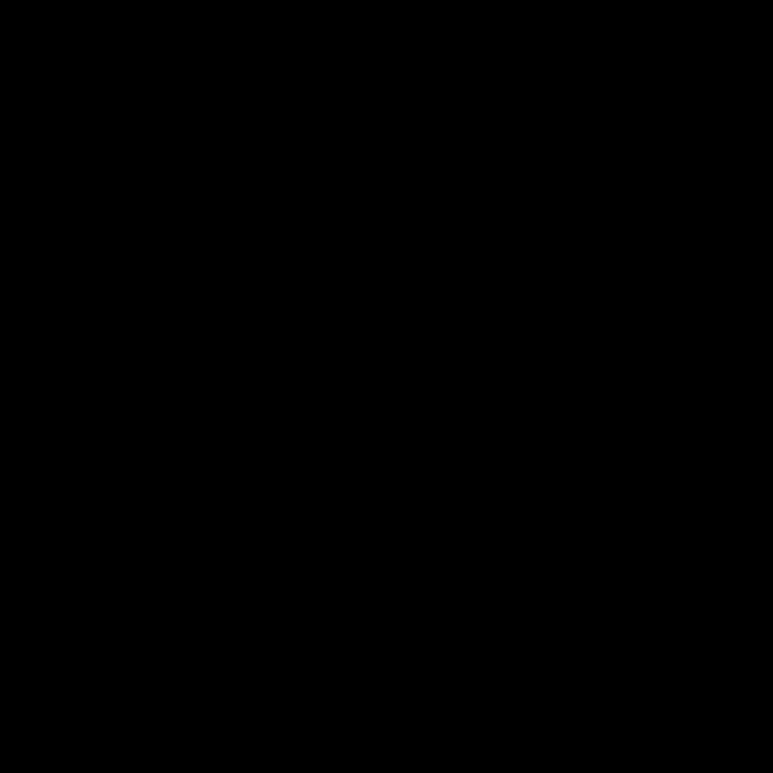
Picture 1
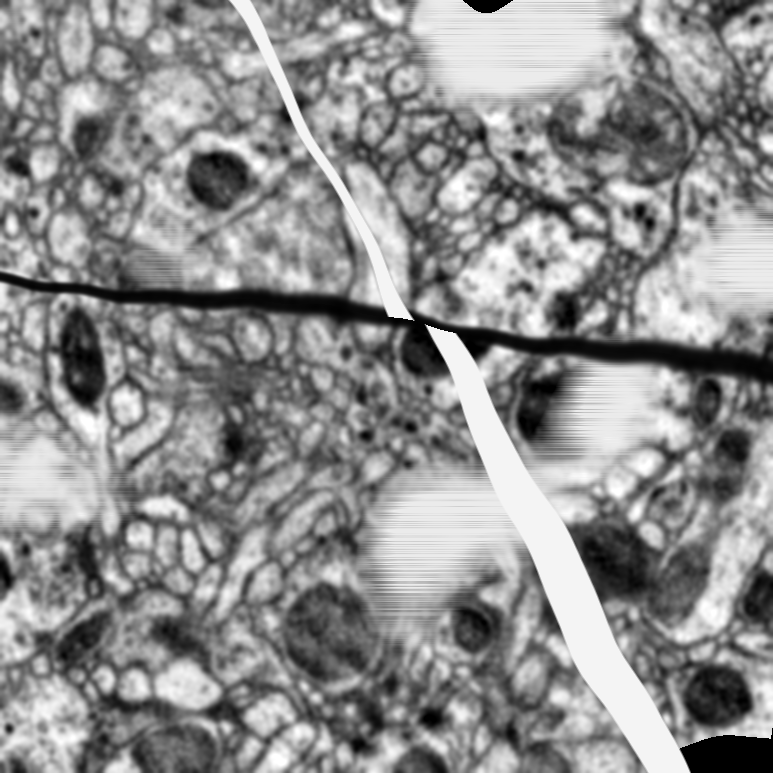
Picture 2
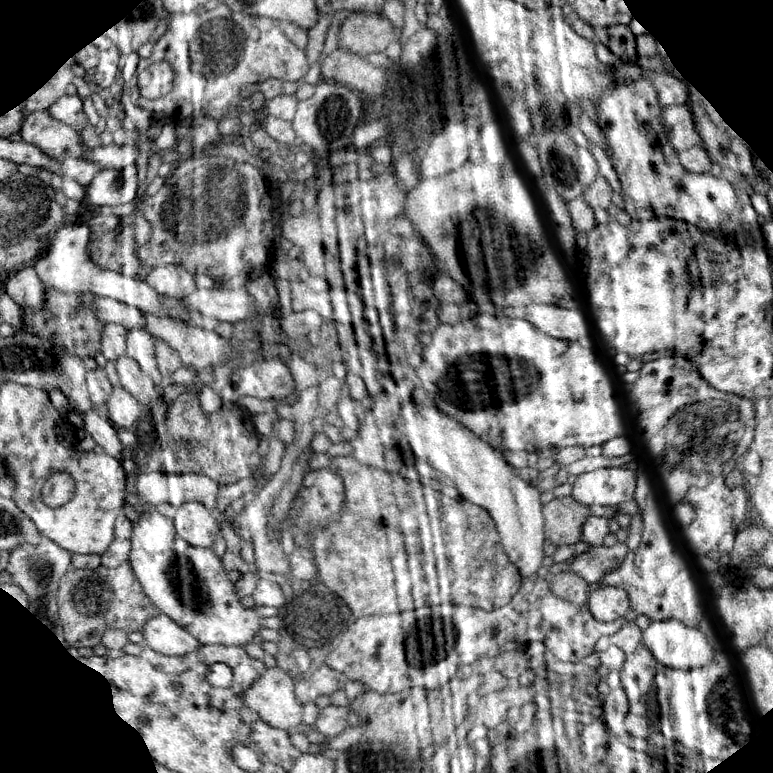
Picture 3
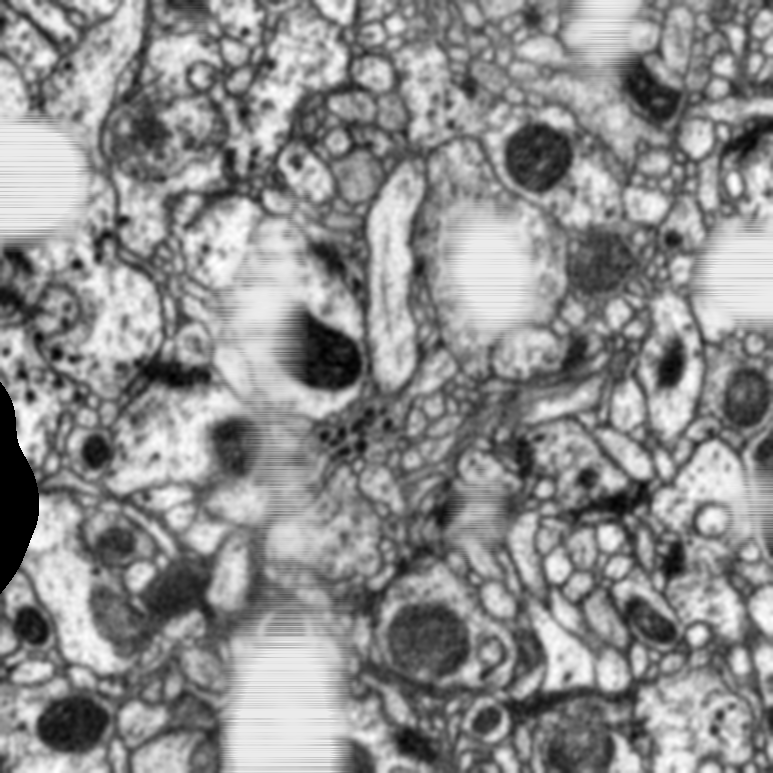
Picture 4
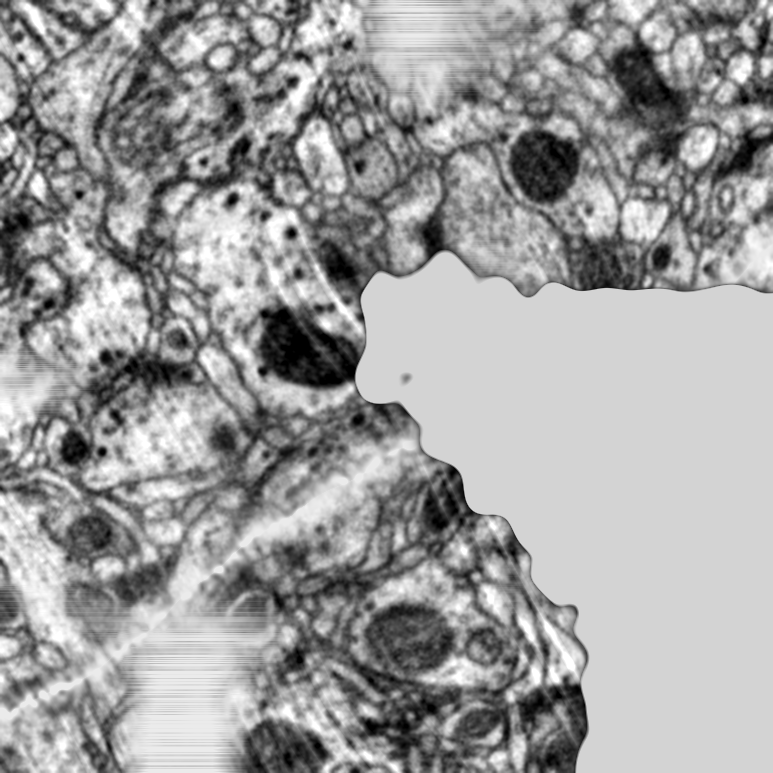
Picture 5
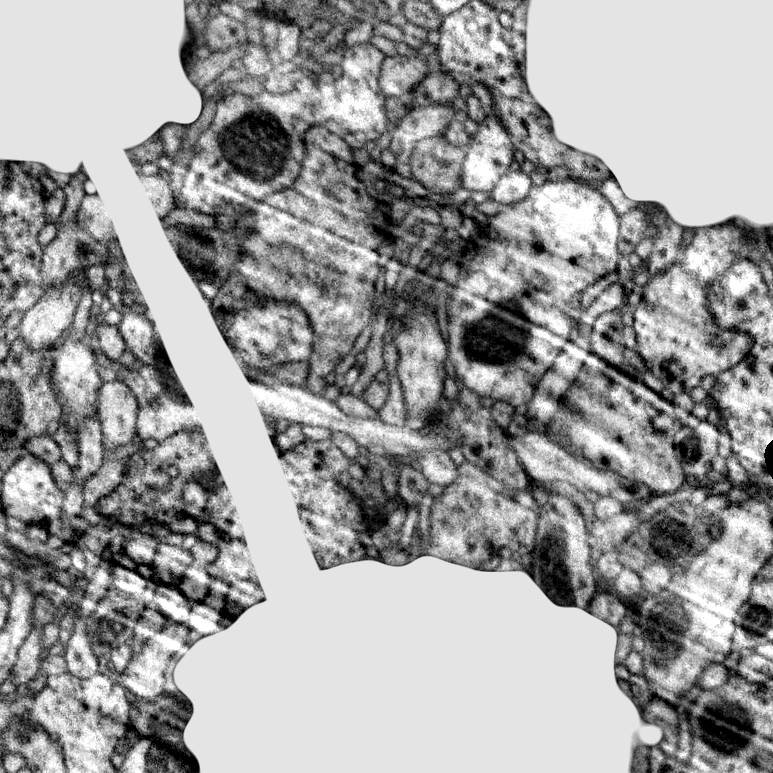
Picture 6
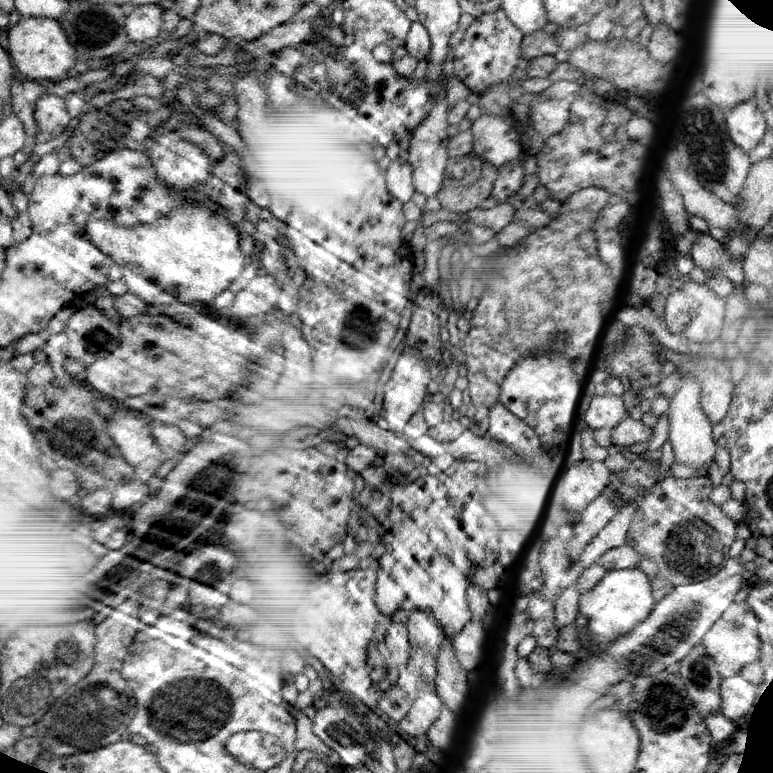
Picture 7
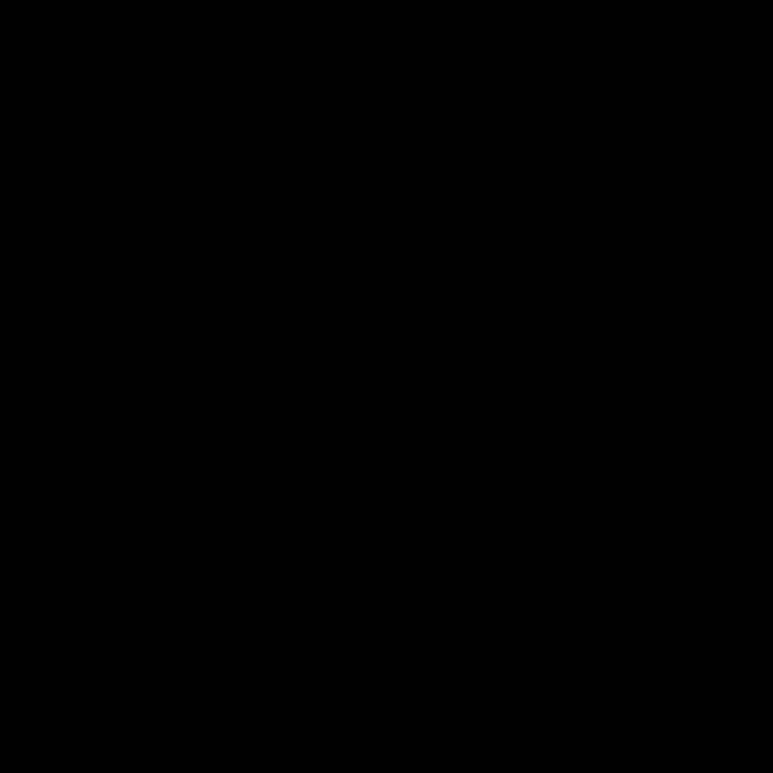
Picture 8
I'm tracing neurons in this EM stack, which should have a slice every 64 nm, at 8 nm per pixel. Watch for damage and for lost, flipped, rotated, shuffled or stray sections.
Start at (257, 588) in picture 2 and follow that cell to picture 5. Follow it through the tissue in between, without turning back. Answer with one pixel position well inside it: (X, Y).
(492, 599)

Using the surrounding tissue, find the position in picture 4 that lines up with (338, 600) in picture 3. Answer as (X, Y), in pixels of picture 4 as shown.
(575, 261)

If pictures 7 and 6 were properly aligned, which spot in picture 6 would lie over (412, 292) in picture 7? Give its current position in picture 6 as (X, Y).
(455, 278)

